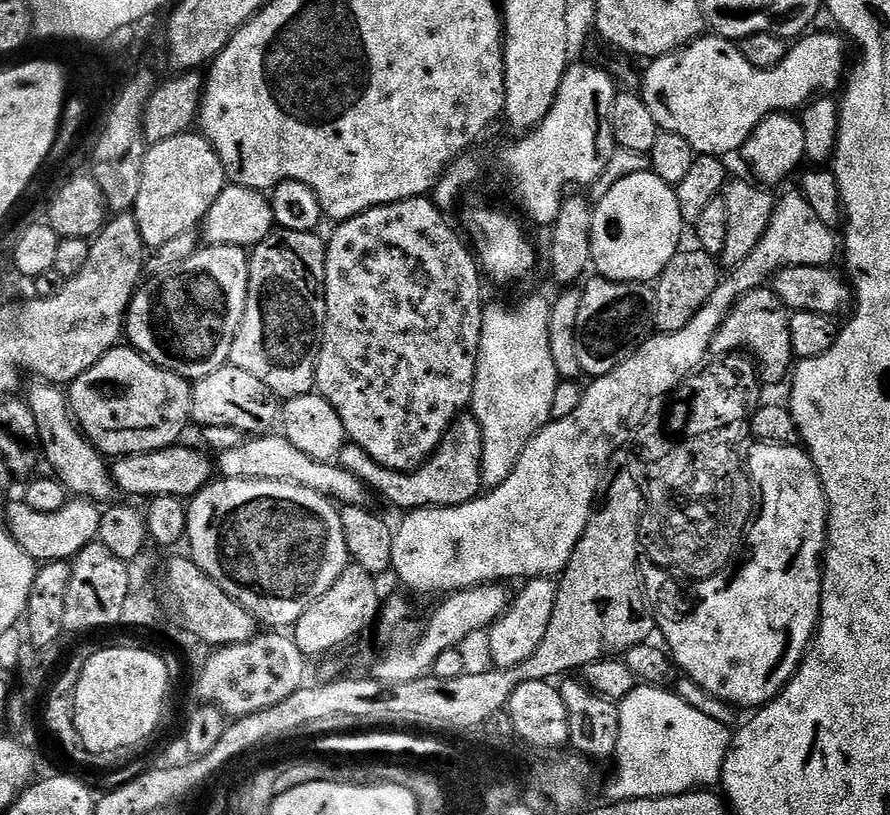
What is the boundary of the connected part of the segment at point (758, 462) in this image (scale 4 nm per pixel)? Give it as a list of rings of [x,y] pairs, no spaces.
[[[759,442],[751,446],[753,448],[748,452],[748,460],[746,456],[746,471],[748,481],[752,484],[754,511],[742,537],[742,555],[731,566],[714,574],[708,580],[704,580],[704,588],[700,588],[700,596],[708,596],[708,624],[676,624],[676,628],[672,628],[672,636],[662,637],[673,664],[683,675],[685,672],[706,695],[713,696],[714,699],[721,700],[724,704],[737,704],[740,708],[748,708],[747,710],[755,710],[763,708],[765,704],[771,704],[772,699],[788,685],[796,669],[800,667],[800,662],[812,643],[812,637],[816,635],[816,629],[820,623],[822,557],[828,538],[828,503],[824,497],[824,487],[820,481],[820,475],[816,472],[816,467],[812,465],[812,459],[803,447],[796,444],[762,444]]]

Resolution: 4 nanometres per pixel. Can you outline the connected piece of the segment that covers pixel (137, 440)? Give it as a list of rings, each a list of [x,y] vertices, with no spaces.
[[[131,346],[111,348],[66,388],[81,432],[106,458],[171,448],[192,419],[192,384],[150,362]]]

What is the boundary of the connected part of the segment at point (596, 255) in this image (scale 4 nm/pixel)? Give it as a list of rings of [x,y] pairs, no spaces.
[[[651,170],[647,172],[639,172],[638,174],[630,174],[626,178],[622,178],[622,182],[614,182],[614,186],[610,186],[610,190],[606,190],[606,194],[602,199],[595,201],[592,209],[592,259],[590,261],[593,269],[597,268],[599,275],[606,280],[621,280],[624,284],[639,284],[641,282],[652,282],[663,274],[663,268],[668,262],[681,251],[680,231],[686,228],[686,221],[682,218],[682,214],[678,210],[678,200],[676,198],[676,190],[673,185],[662,182],[662,178],[655,176]]]

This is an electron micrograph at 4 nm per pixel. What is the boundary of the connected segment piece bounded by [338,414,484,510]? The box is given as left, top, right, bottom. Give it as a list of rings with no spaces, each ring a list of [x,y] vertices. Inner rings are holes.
[[[461,414],[448,427],[435,452],[415,472],[390,470],[374,462],[374,458],[370,458],[370,454],[366,454],[362,446],[351,442],[345,443],[338,457],[338,463],[341,468],[354,474],[354,478],[364,483],[369,493],[376,495],[377,492],[386,503],[393,504],[396,508],[404,508],[403,510],[453,508],[481,495],[480,467],[482,466],[483,445],[482,428],[476,417],[471,414]]]

